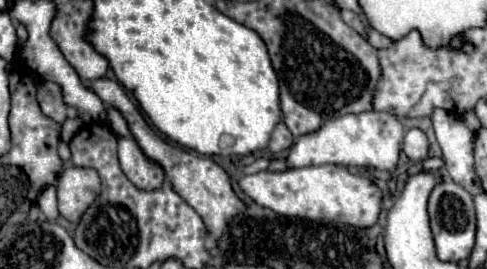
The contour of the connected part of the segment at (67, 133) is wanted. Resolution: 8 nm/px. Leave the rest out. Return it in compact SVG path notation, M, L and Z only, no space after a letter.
M74 118L74 120L66 120L64 124L62 124L62 140L64 142L70 142L72 140L72 136L78 132L78 128L82 126L82 120L80 118Z

